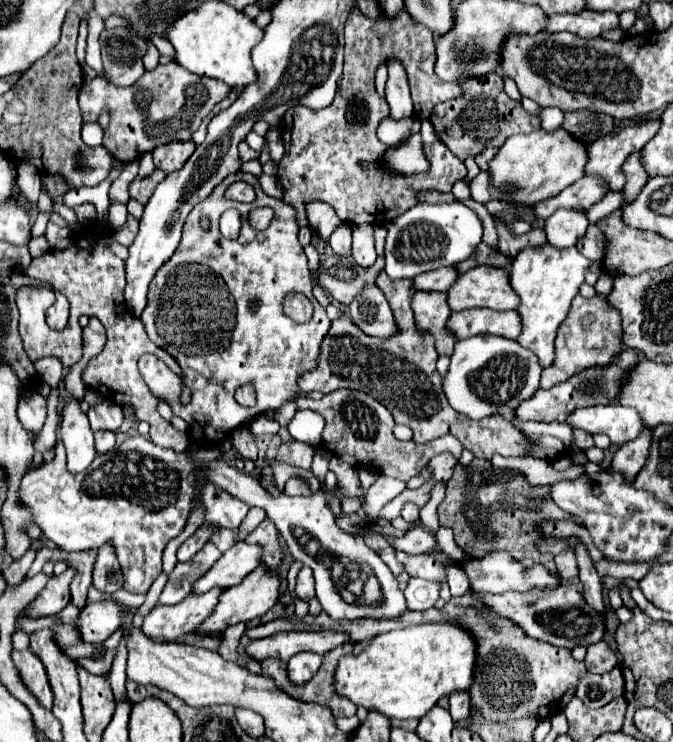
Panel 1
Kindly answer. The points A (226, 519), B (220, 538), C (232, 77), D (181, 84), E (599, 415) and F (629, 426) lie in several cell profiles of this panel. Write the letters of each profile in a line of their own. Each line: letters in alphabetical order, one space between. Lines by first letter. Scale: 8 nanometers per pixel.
A
B
C
D
E F

